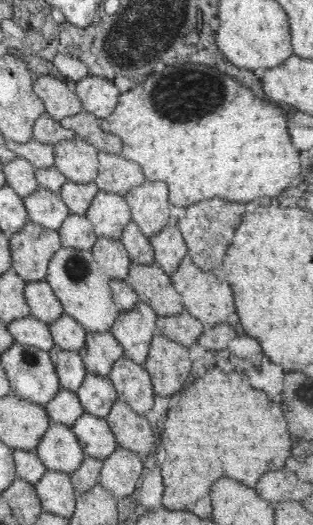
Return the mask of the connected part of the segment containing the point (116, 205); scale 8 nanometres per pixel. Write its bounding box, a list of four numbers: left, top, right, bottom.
[85,190,132,241]

